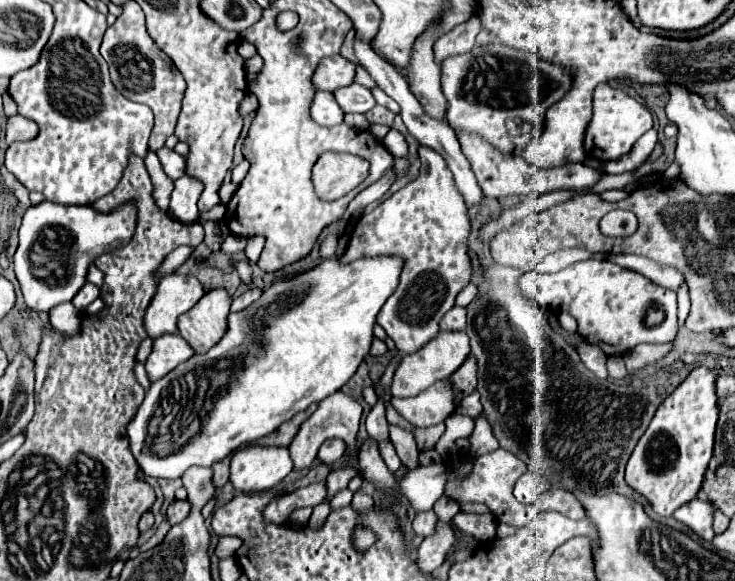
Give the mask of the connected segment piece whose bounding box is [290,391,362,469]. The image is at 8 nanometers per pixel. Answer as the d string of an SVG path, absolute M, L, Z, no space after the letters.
M342 391L332 393L330 397L322 399L322 403L318 403L316 413L306 419L296 435L296 439L290 445L290 455L294 461L294 469L302 469L302 467L310 467L312 461L316 459L316 453L320 449L320 445L330 439L330 437L342 437L346 441L346 452L350 462L344 467L352 466L358 459L359 449L356 445L356 433L358 433L358 423L360 423L360 415L362 415L362 407L360 403L356 403L352 397L344 395Z

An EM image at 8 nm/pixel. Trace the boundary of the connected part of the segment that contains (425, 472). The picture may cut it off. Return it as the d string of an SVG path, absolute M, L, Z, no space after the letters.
M420 465L418 469L408 471L400 485L416 511L428 511L444 495L446 469L442 469L442 465Z

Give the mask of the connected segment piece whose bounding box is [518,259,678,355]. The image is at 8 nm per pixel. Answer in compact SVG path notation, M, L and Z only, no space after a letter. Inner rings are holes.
M588 259L552 275L528 271L520 277L518 283L524 297L550 307L554 313L570 313L578 321L578 333L588 343L598 345L606 355L624 355L640 343L666 343L672 341L678 333L676 293L654 285L644 275L610 261ZM650 307L664 311L664 321L652 327L646 325Z

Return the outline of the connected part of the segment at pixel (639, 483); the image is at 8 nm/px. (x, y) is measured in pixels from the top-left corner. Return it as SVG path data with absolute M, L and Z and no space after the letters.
M704 365L694 367L656 409L654 419L640 437L626 465L626 483L646 495L652 509L662 517L670 517L678 507L692 501L702 487L704 471L712 457L714 431L718 423L718 397L714 381L716 371Z

